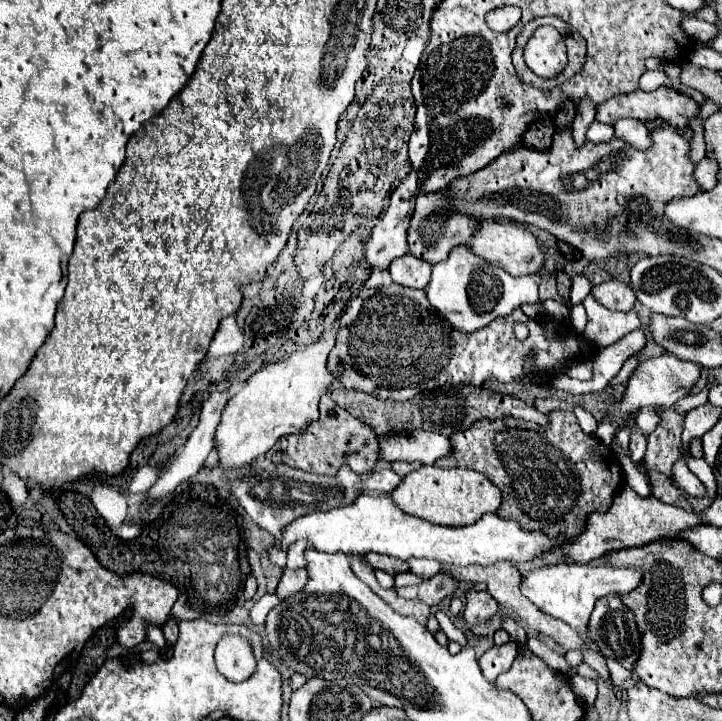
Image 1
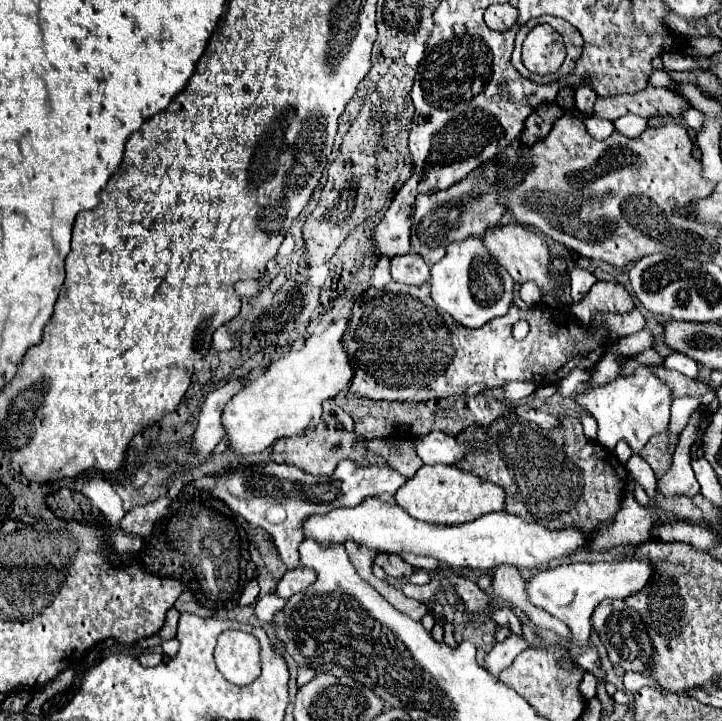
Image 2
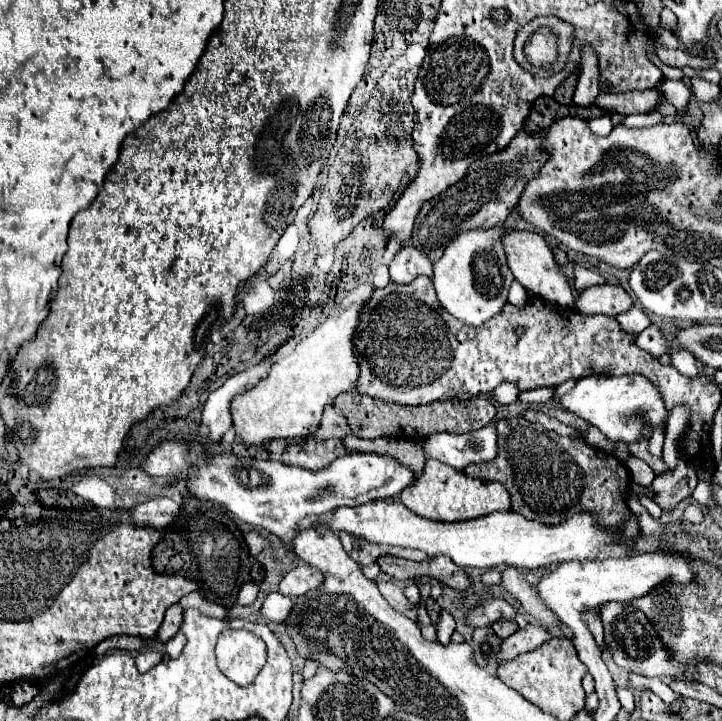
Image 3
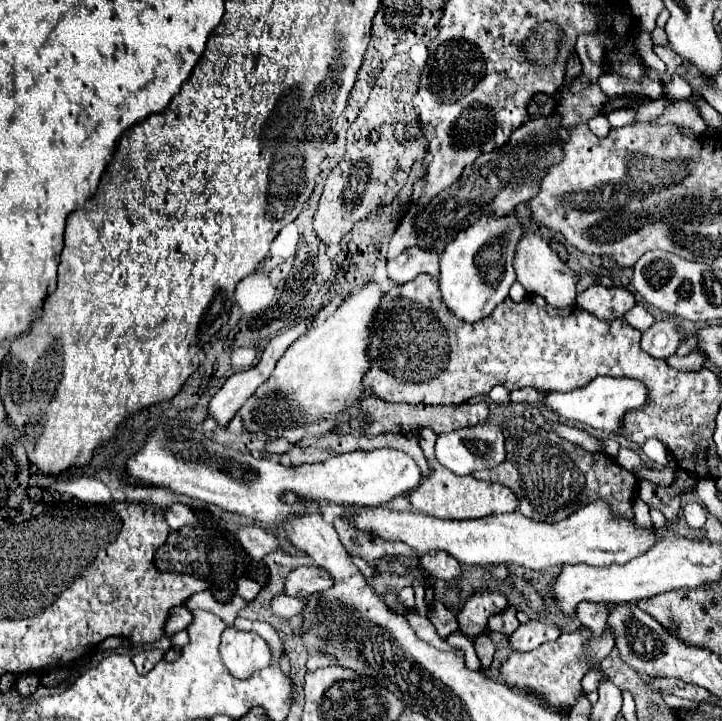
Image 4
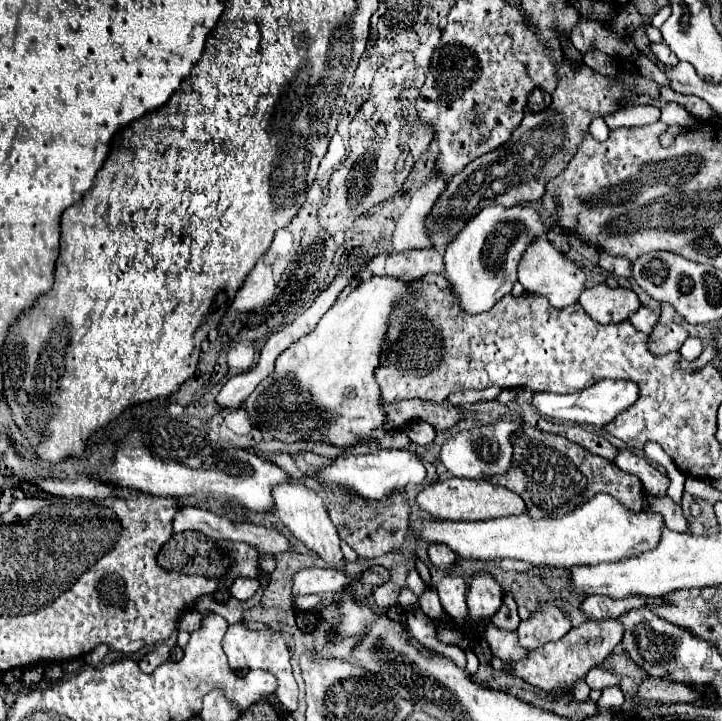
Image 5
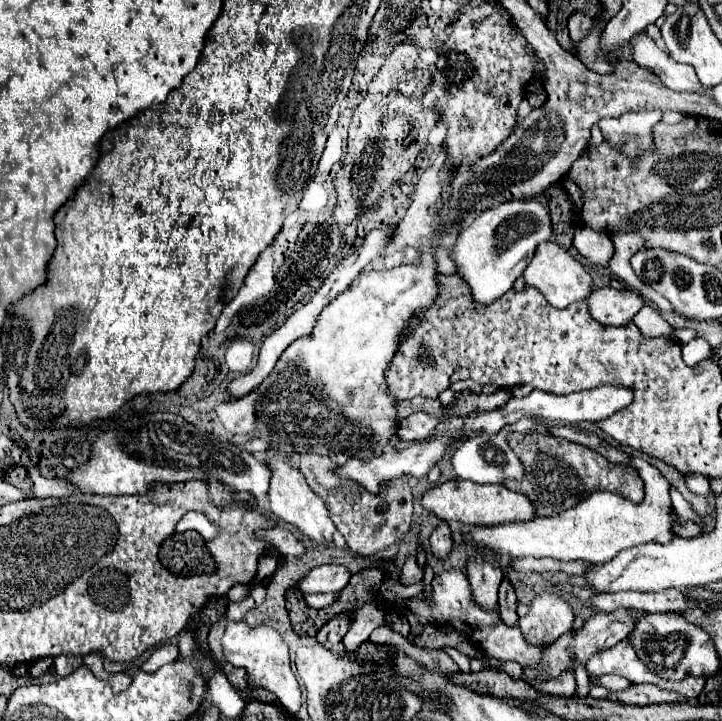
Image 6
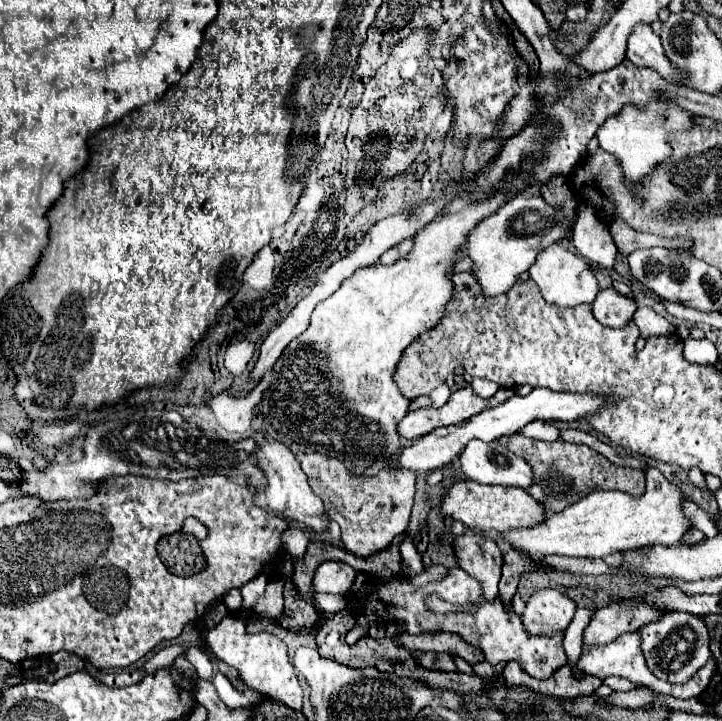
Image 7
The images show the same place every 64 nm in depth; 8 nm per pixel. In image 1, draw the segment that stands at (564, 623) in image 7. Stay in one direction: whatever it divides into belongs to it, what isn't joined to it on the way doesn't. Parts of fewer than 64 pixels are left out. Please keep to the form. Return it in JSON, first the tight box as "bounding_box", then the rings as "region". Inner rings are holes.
{"bounding_box":[480,642,520,682],"region":[[[506,642],[504,646],[492,646],[490,650],[484,652],[484,656],[480,658],[480,668],[484,672],[484,676],[494,682],[502,672],[506,672],[514,658],[520,654],[520,648],[516,642]]]}

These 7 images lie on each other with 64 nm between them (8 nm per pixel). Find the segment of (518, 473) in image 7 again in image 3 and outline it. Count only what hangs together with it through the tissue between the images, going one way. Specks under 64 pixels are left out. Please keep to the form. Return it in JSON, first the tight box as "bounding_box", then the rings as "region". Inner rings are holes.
{"bounding_box":[424,424,498,472],"region":[[[488,424],[464,434],[436,432],[424,442],[426,458],[436,458],[460,472],[470,464],[492,462],[498,456],[496,426]]]}

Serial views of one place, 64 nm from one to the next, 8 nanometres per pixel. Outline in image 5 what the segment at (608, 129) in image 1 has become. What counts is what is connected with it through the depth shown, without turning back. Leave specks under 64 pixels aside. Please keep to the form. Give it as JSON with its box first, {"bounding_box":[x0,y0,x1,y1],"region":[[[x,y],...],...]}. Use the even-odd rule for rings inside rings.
{"bounding_box":[590,120,610,140],"region":[[[594,120],[590,124],[590,134],[596,136],[596,140],[606,140],[610,132],[608,132],[608,126],[604,124],[604,120]]]}

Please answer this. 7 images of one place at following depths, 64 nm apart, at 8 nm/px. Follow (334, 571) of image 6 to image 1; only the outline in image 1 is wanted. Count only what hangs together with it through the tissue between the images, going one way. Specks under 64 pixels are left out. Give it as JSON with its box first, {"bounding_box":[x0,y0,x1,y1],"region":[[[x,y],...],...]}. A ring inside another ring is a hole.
{"bounding_box":[276,568,308,600],"region":[[[300,568],[300,570],[284,570],[282,580],[280,580],[278,588],[276,588],[276,596],[284,600],[284,598],[300,592],[306,586],[306,582],[308,582],[306,568]]]}

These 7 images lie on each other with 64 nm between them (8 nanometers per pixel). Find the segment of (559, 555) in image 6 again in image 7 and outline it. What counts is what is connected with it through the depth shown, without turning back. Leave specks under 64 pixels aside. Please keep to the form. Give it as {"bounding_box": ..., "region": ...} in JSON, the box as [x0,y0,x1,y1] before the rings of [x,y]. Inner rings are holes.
{"bounding_box":[504,468,694,558],"region":[[[648,468],[646,470],[646,492],[642,496],[627,496],[618,490],[595,490],[582,498],[578,504],[568,506],[560,514],[552,514],[550,518],[544,520],[544,524],[528,530],[512,530],[504,534],[504,540],[512,544],[512,548],[536,556],[536,554],[564,554],[564,556],[588,556],[588,558],[602,558],[614,552],[626,552],[634,548],[644,548],[644,546],[672,546],[680,542],[684,532],[688,532],[694,524],[692,520],[682,512],[682,502],[686,496],[682,490],[674,484],[670,484],[660,470]]]}

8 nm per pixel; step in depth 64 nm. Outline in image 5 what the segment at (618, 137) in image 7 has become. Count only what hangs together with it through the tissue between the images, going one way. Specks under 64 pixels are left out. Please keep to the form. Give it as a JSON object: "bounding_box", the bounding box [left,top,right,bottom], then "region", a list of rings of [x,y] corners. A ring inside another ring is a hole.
{"bounding_box":[604,105,660,130],"region":[[[637,105],[624,108],[624,112],[616,112],[616,116],[606,116],[604,122],[610,130],[616,128],[638,128],[652,124],[660,118],[660,108],[652,105]]]}

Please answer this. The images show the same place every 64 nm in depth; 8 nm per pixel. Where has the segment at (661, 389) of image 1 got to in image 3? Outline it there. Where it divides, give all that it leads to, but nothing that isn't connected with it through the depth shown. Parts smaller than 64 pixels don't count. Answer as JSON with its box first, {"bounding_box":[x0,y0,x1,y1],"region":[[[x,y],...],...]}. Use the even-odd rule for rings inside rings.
{"bounding_box":[556,348,698,442],"region":[[[678,348],[678,350],[672,352],[672,366],[676,366],[686,376],[696,376],[698,374],[698,366],[696,366],[694,356],[684,348]],[[590,376],[578,380],[578,384],[570,392],[556,400],[560,408],[596,426],[608,440],[640,442],[640,430],[644,422],[652,424],[652,436],[664,436],[662,422],[666,422],[668,410],[660,400],[660,392],[656,392],[652,382],[644,380],[644,376]]]}

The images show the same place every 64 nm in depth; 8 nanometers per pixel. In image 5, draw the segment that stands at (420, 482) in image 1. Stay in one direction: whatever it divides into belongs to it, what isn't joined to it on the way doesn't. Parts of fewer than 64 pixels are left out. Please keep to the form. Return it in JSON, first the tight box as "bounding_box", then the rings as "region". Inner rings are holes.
{"bounding_box":[404,420,526,522],"region":[[[418,420],[418,422],[408,424],[408,426],[404,428],[404,432],[406,432],[408,438],[410,438],[412,442],[416,442],[420,448],[428,448],[428,446],[432,444],[434,436],[436,436],[434,428],[432,428],[428,422],[424,422],[424,420]],[[468,478],[440,480],[436,484],[430,484],[426,490],[418,492],[416,502],[420,510],[426,510],[428,514],[440,520],[452,520],[452,522],[462,522],[462,520],[474,522],[474,520],[492,520],[492,518],[526,514],[524,500],[518,494],[488,480],[468,480]]]}

